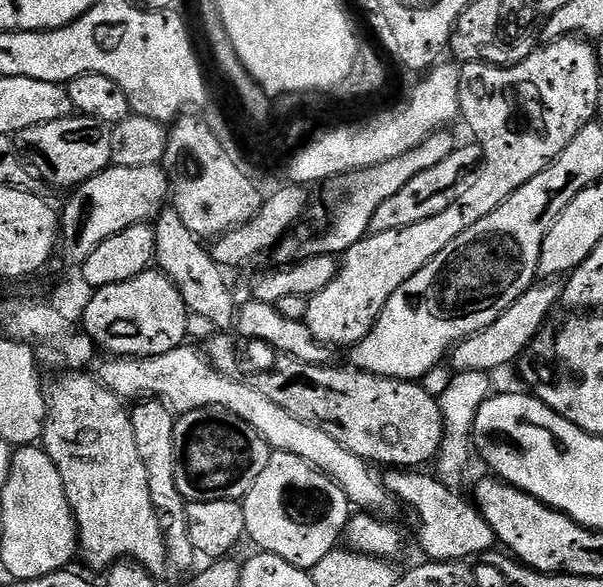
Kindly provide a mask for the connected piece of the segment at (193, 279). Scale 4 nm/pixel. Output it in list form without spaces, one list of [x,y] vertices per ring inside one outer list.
[[[166,209],[157,216],[155,230],[156,266],[179,289],[185,306],[192,314],[208,317],[218,332],[228,332],[237,322],[239,303],[238,300],[233,300],[233,291],[225,280],[226,272],[215,262],[210,248],[193,235],[187,225],[183,225],[179,213],[172,209]]]

